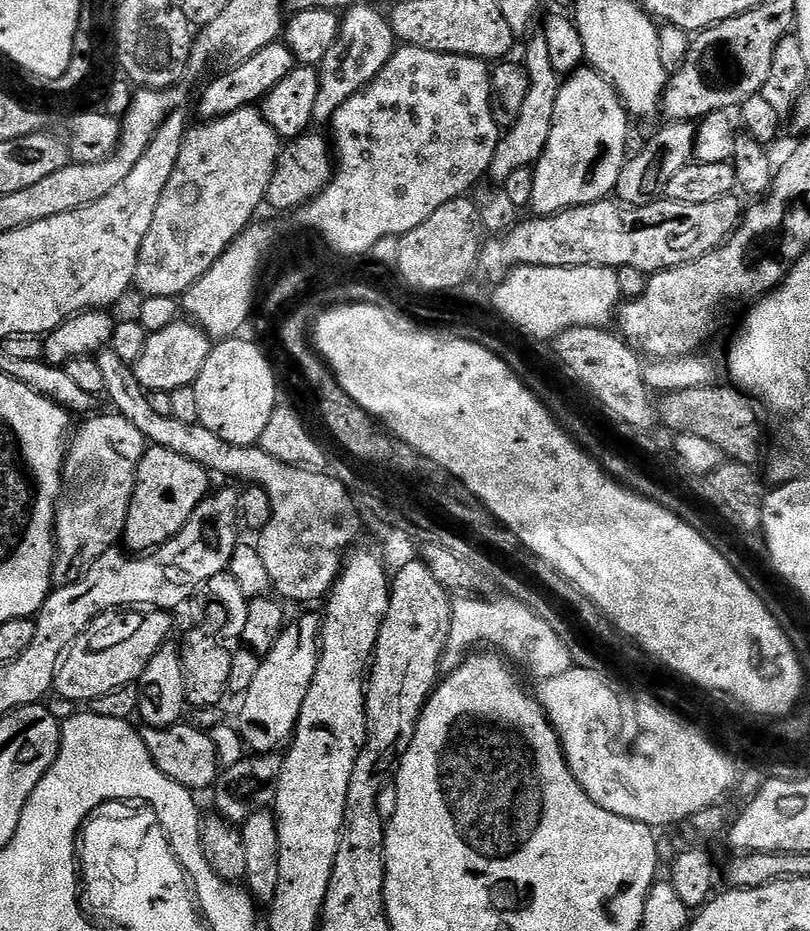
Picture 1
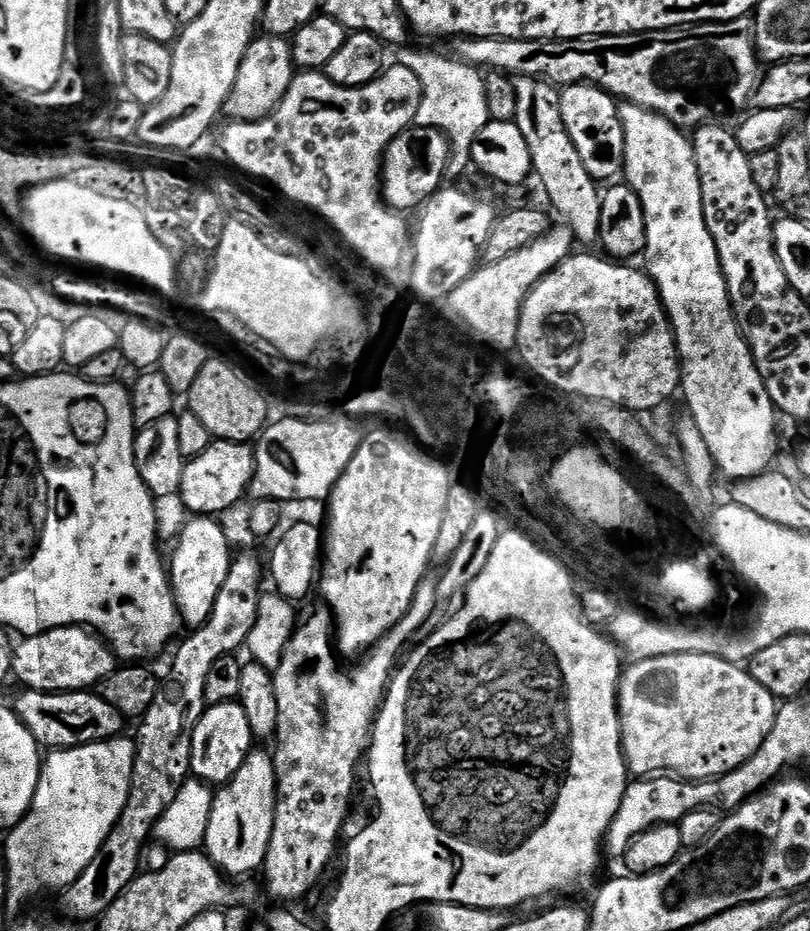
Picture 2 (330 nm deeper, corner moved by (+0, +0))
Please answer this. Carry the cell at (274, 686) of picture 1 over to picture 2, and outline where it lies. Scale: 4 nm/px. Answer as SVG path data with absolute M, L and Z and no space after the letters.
M259 750L249 752L242 770L230 778L228 784L223 785L213 798L213 809L210 810L210 822L206 826L206 836L203 847L206 854L216 864L216 867L228 878L248 878L251 872L259 873L264 867L266 850L270 846L270 838L274 830L276 817L276 761Z

